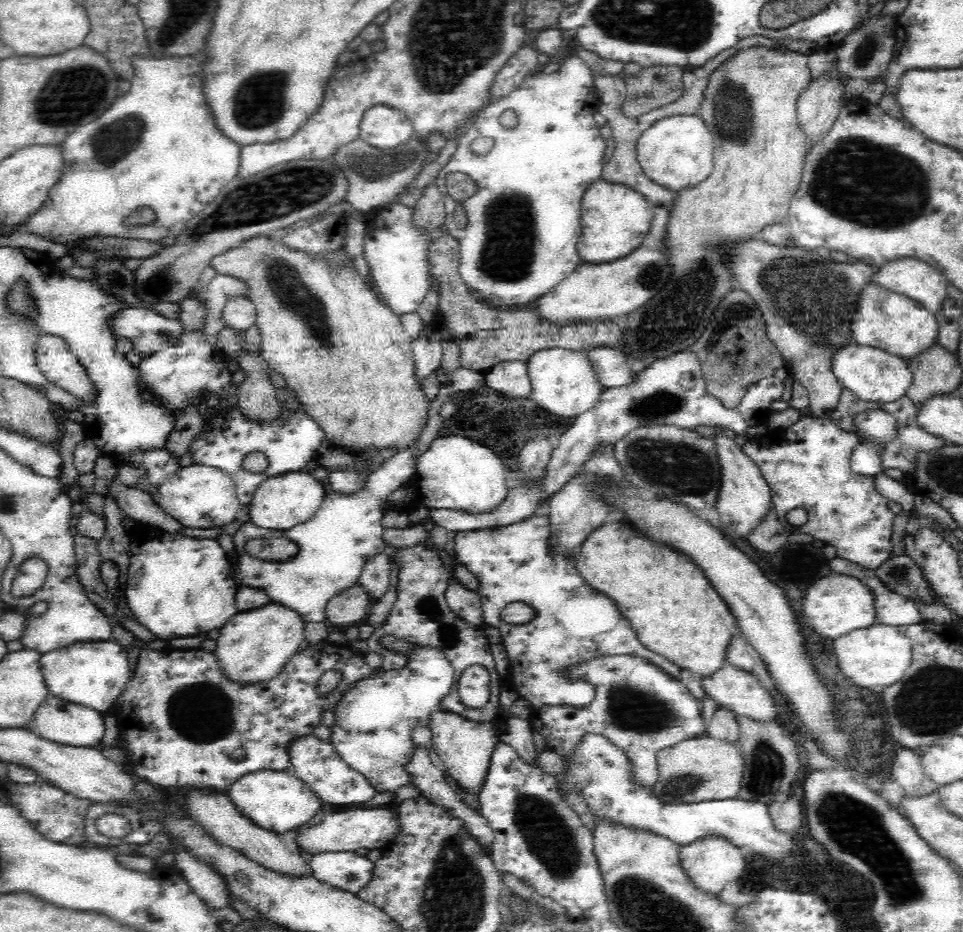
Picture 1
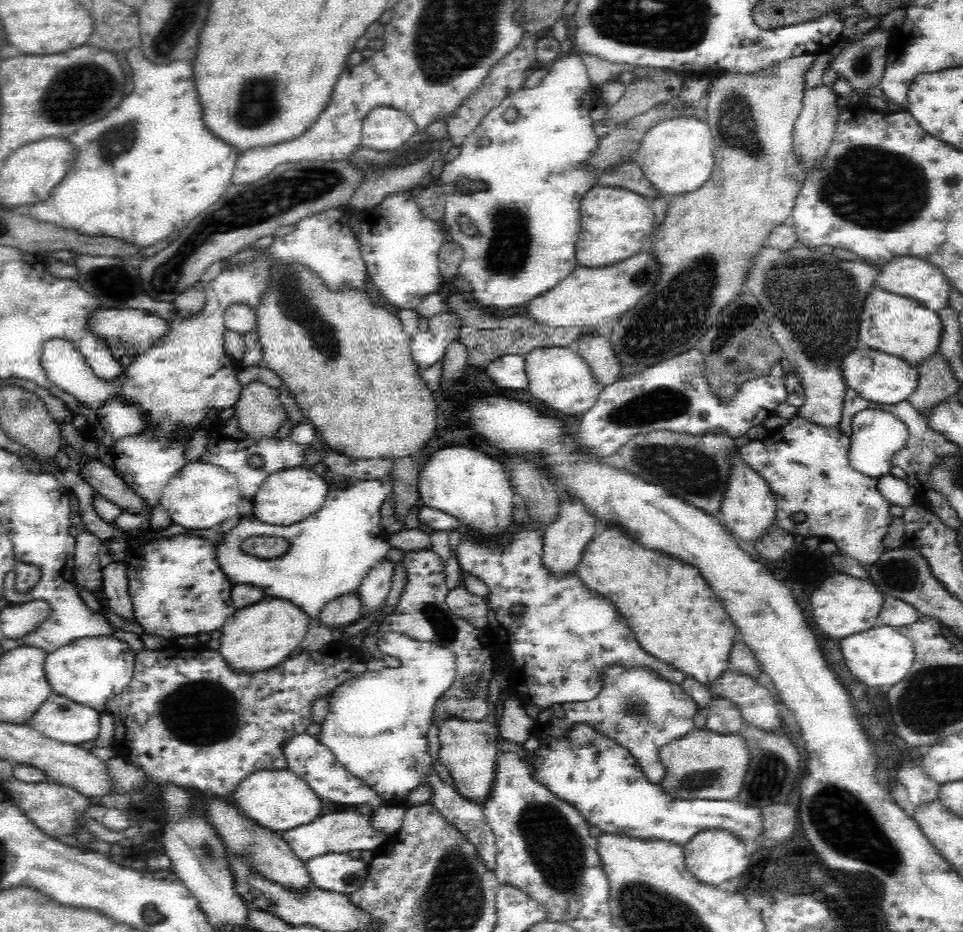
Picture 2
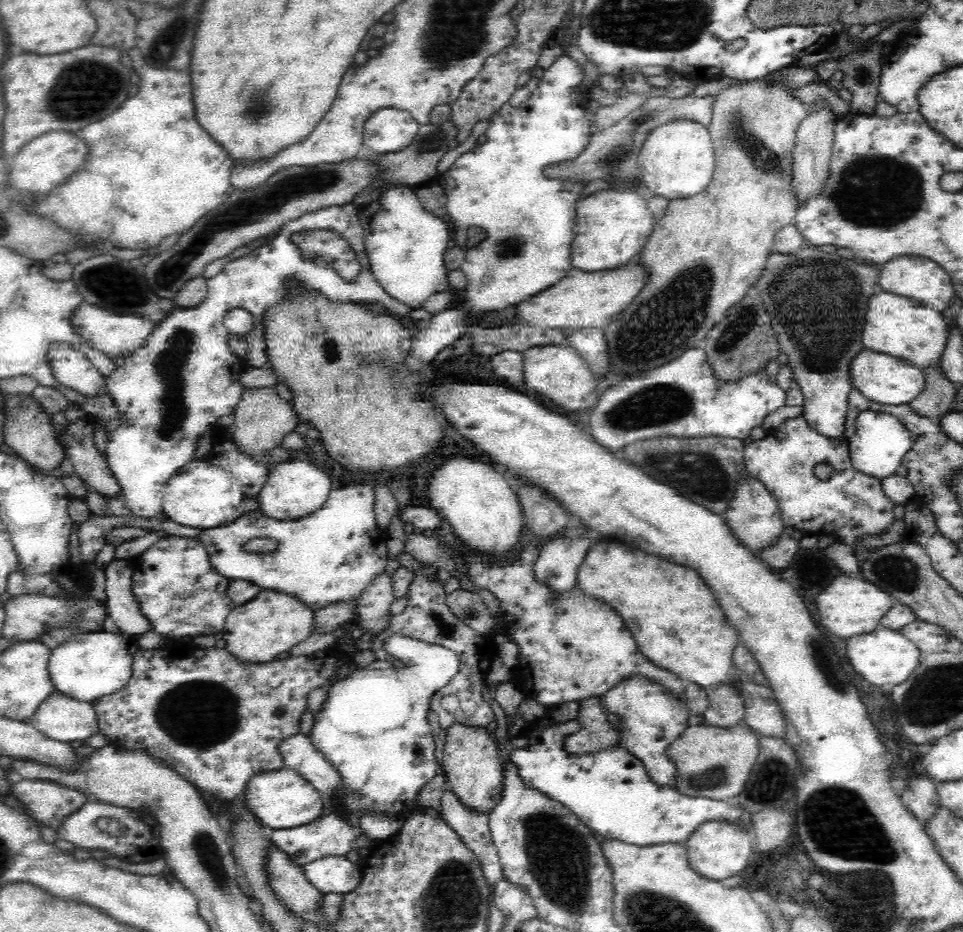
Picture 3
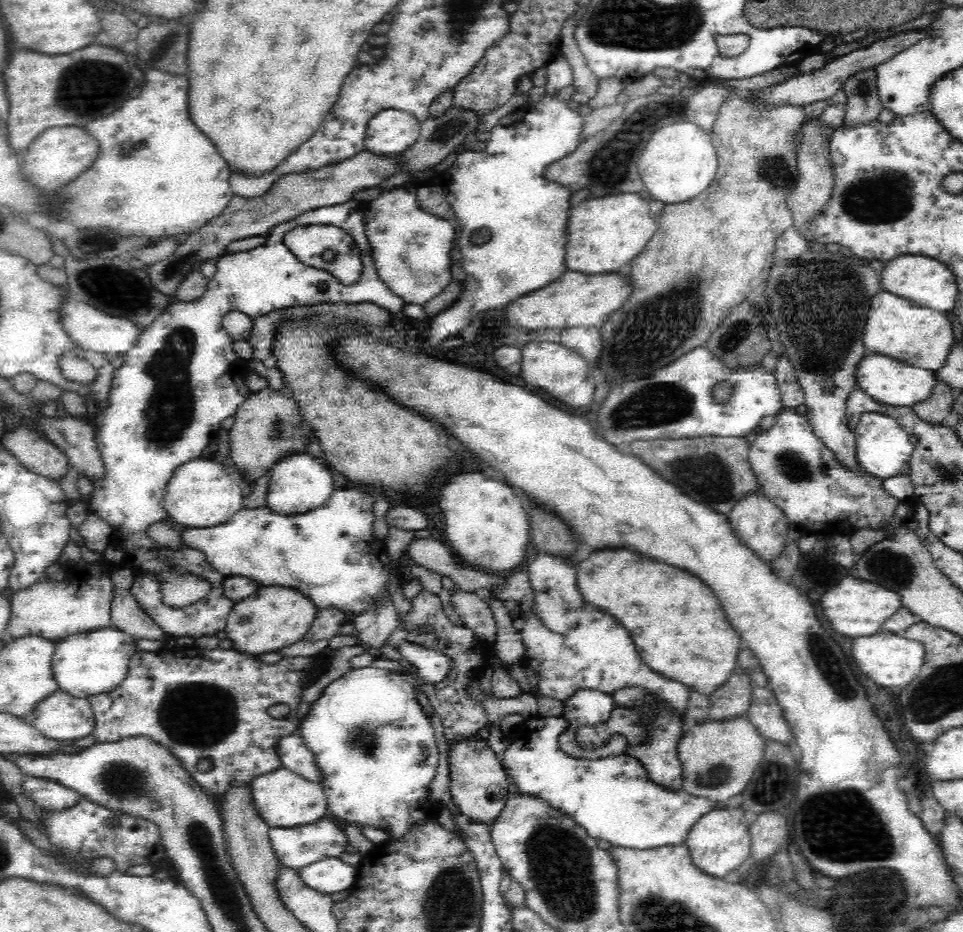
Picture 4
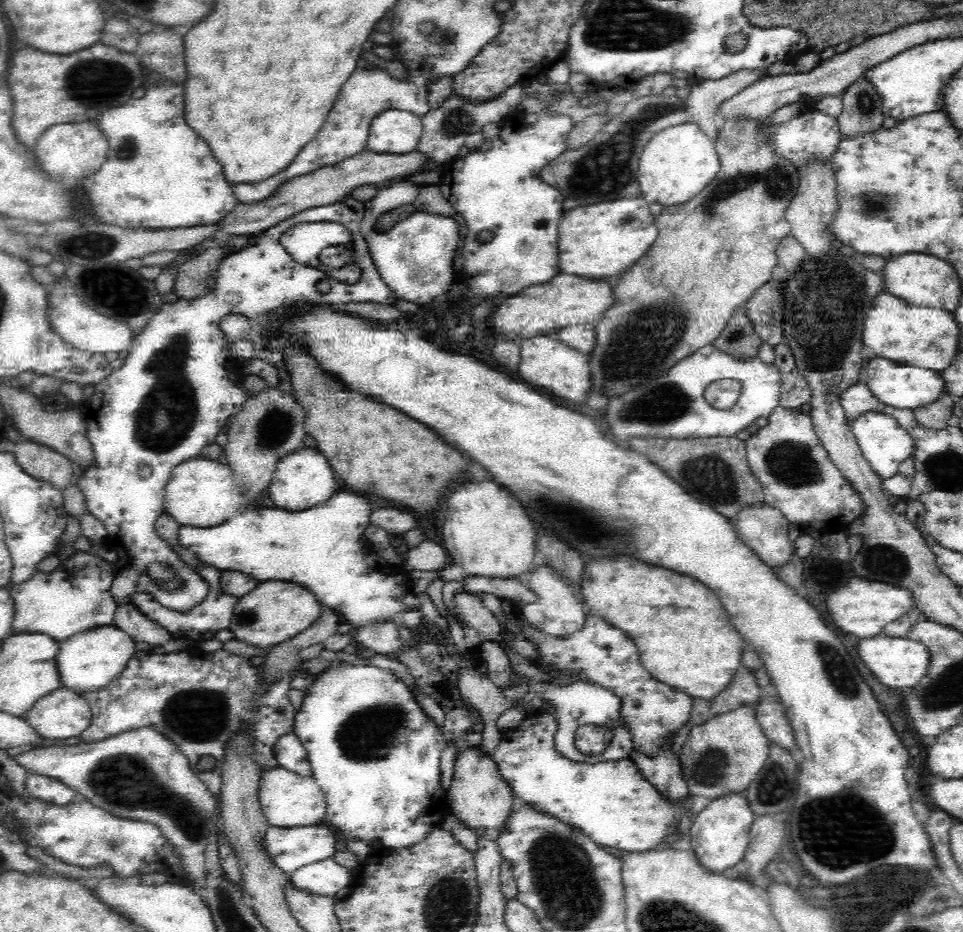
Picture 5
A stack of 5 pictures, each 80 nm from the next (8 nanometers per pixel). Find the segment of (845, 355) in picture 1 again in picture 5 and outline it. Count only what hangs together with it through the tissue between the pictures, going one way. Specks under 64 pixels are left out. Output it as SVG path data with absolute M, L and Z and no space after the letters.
M882 357L864 361L860 381L863 381L878 401L901 409L914 410L917 406L926 406L928 403L934 402L944 391L943 380L939 372L925 370L918 366L904 366L892 359Z

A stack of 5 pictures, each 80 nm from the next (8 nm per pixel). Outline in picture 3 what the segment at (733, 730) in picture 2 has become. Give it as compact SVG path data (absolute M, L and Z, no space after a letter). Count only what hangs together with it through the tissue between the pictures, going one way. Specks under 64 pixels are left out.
M737 675L708 695L709 705L703 714L703 724L718 728L734 728L736 724L743 724L743 702L733 688L734 681L740 681Z

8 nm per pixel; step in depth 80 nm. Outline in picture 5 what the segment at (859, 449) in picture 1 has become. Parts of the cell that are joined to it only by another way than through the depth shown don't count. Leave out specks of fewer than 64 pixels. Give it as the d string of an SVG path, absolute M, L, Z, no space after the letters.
M868 412L862 414L860 418L850 423L850 428L856 437L860 447L861 456L869 463L869 468L873 470L882 481L892 478L898 474L898 466L912 458L914 452L914 443L912 437L904 430L895 418L878 412Z

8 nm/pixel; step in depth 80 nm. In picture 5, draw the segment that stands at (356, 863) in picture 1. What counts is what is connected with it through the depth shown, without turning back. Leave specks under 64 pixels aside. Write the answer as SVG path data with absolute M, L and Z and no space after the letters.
M332 857L307 864L292 872L290 877L298 889L331 897L339 890L350 888L354 879L352 871Z

